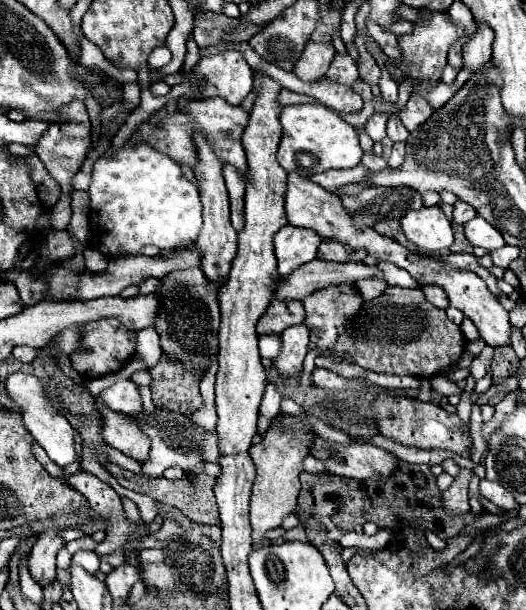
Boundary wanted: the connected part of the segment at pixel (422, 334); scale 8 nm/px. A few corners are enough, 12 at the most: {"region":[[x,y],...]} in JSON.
{"region":[[422,289],[364,301],[334,353],[374,373],[432,377],[464,335]]}

